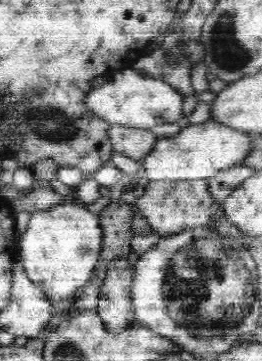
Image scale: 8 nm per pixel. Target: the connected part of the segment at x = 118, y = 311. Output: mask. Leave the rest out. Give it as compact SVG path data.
M122 258L109 262L105 271L95 310L108 333L122 333L136 324L130 293L132 269Z

